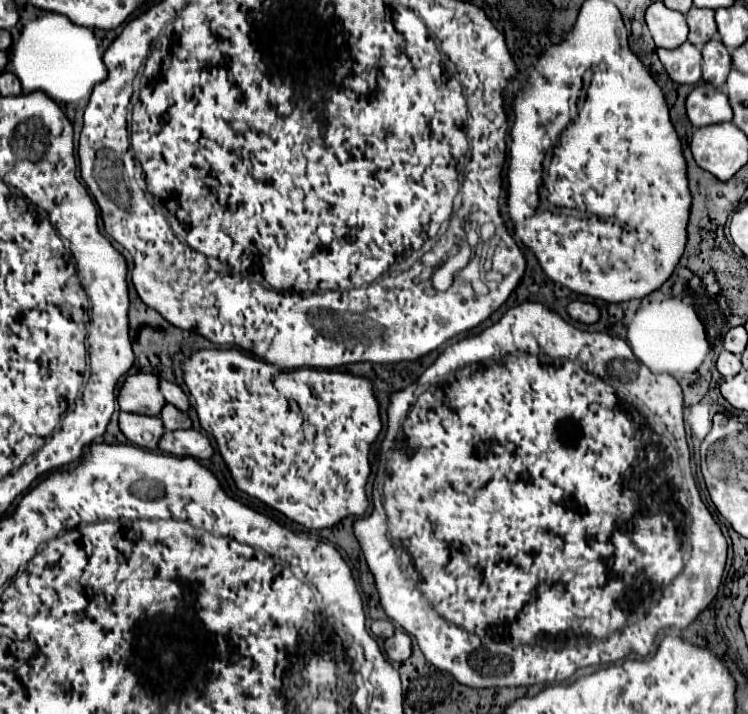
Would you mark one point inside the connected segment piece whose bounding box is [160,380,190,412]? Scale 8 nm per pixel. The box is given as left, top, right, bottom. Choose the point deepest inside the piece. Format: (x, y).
(172, 394)

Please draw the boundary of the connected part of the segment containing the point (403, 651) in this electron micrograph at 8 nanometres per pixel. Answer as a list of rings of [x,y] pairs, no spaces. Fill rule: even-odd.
[[[396,632],[394,636],[384,640],[384,650],[388,654],[390,660],[394,662],[404,662],[410,658],[412,654],[412,644],[410,644],[410,636],[404,632]]]

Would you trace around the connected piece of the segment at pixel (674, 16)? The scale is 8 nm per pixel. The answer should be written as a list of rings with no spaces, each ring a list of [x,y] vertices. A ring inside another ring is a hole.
[[[654,2],[646,10],[646,24],[658,48],[676,48],[688,38],[686,16],[666,8],[662,2]]]

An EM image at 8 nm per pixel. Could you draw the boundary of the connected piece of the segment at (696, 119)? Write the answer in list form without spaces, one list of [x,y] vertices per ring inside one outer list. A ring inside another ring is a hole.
[[[712,86],[694,88],[686,100],[686,110],[692,126],[696,128],[732,120],[732,110],[726,94]]]

